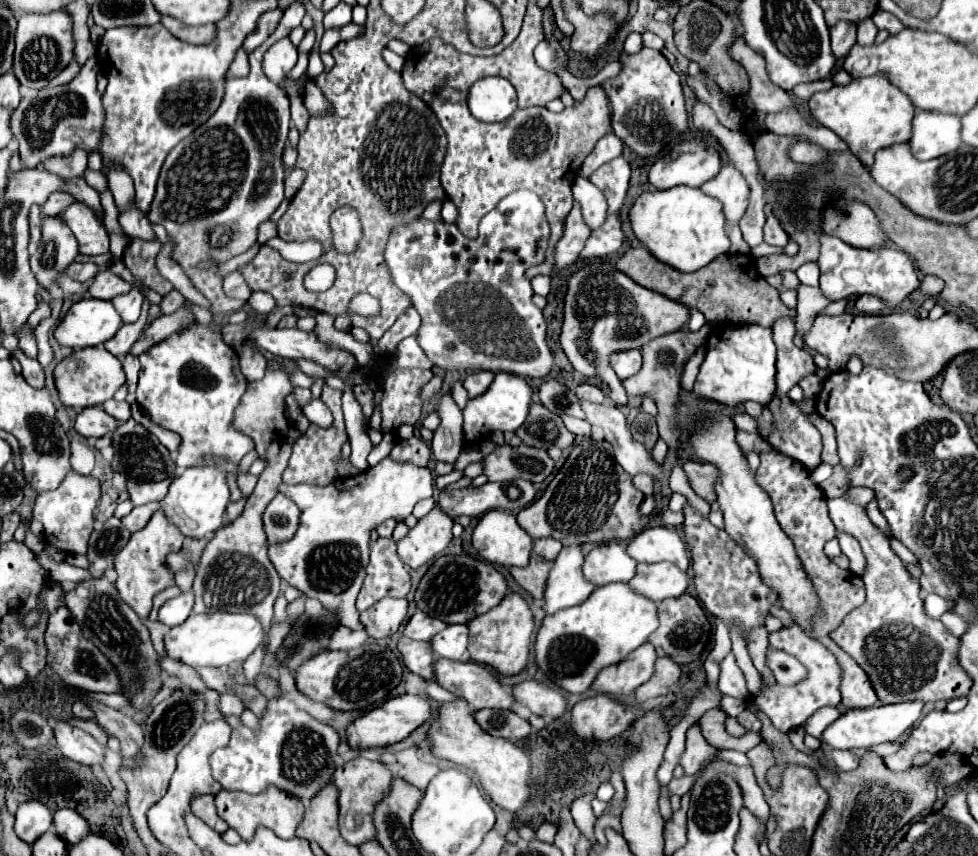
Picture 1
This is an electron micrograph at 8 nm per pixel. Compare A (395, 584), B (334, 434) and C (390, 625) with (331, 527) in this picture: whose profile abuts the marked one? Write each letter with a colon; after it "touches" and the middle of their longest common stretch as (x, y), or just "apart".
A: touches (363, 579)
B: touches (317, 485)
C: touches (360, 621)

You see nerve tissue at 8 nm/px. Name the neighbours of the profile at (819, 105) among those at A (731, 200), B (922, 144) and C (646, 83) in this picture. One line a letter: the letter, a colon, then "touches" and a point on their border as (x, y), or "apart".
A: apart
B: touches (911, 126)
C: apart

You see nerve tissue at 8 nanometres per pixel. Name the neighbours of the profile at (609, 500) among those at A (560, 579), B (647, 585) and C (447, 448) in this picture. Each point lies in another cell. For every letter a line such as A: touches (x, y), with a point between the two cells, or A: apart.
A: touches (574, 544)
B: apart
C: apart

